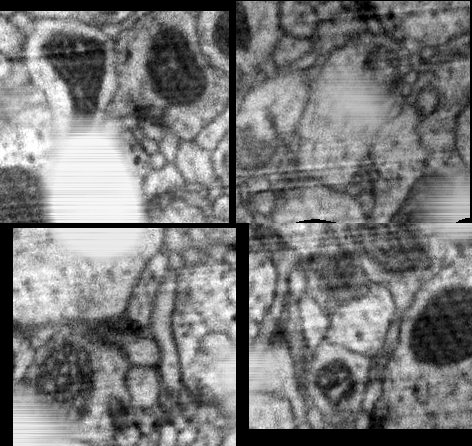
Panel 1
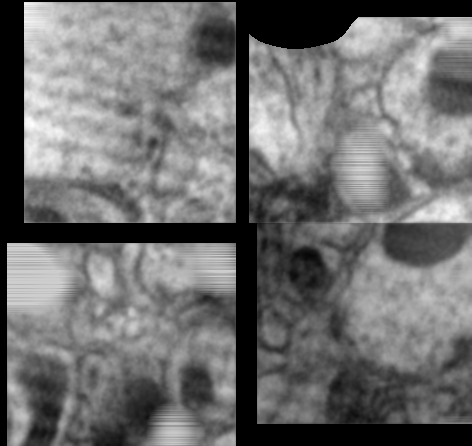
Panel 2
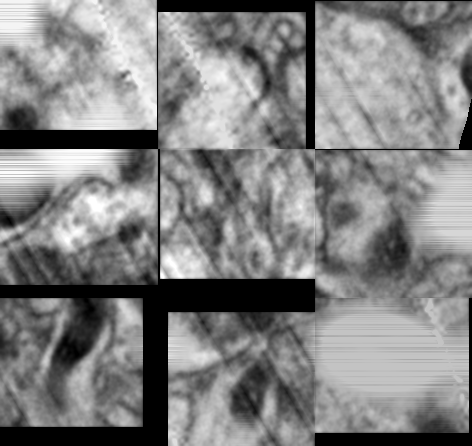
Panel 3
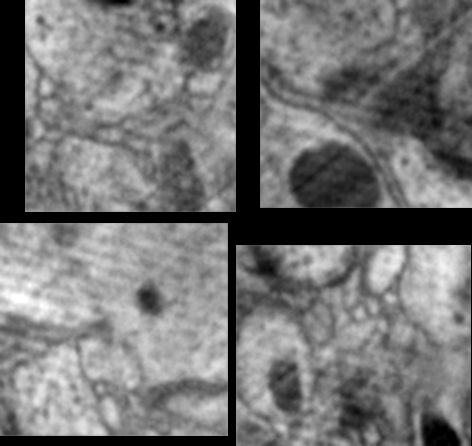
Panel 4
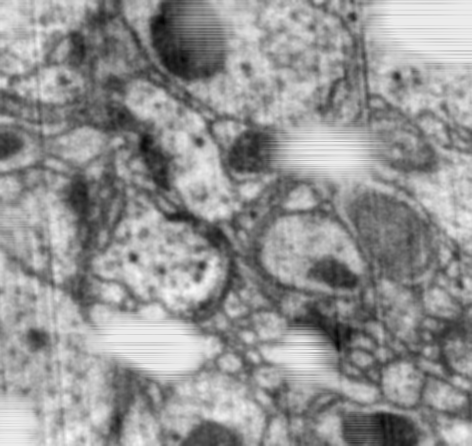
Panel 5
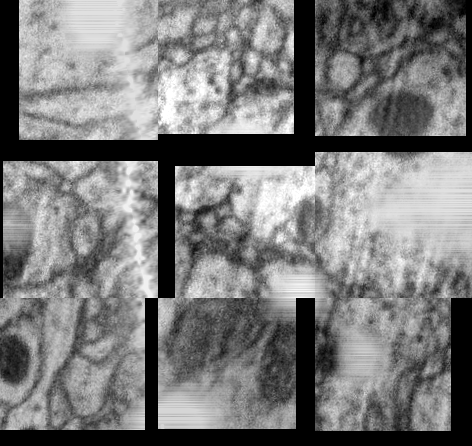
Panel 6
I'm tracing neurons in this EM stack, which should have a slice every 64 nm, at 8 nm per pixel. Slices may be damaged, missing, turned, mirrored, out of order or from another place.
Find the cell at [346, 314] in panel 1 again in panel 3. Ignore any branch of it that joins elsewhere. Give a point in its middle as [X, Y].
[97, 211]

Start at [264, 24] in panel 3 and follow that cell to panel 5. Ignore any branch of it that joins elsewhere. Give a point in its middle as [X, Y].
[271, 325]

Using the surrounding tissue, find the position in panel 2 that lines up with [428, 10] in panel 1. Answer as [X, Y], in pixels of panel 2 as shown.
[402, 338]

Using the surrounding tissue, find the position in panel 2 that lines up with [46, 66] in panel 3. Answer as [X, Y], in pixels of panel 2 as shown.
[209, 102]

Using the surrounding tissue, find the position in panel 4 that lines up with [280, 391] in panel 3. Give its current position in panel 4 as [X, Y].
[313, 391]

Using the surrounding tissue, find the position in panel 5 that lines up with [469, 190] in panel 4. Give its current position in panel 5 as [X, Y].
[179, 173]

